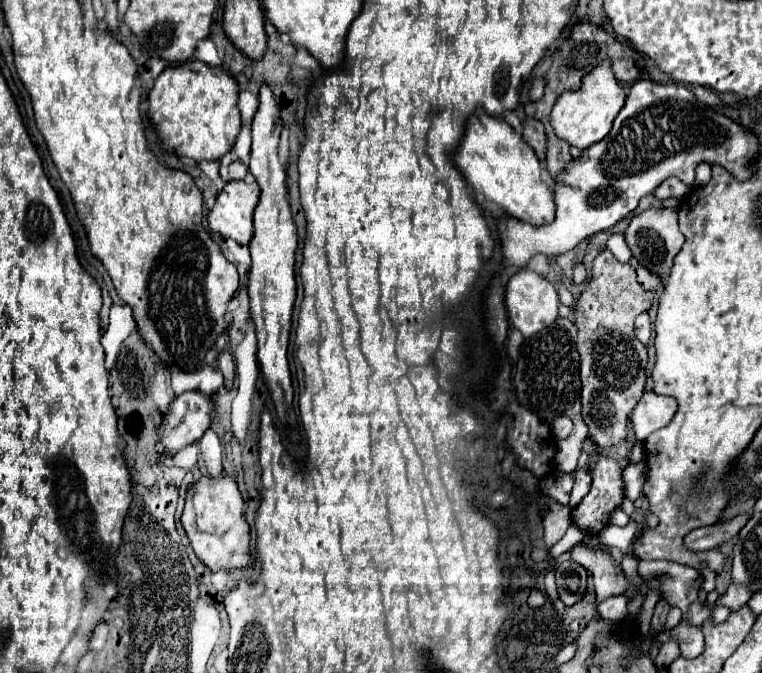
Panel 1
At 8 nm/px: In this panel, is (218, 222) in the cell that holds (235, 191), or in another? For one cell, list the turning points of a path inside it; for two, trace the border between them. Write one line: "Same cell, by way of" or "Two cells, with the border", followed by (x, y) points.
Same cell, by way of (234, 211), (226, 225)

